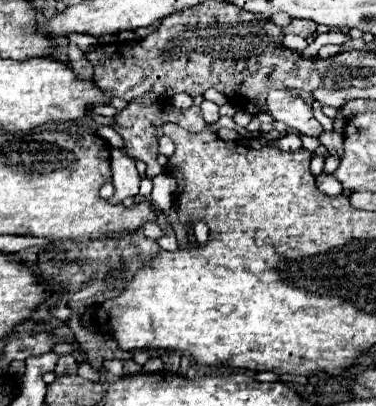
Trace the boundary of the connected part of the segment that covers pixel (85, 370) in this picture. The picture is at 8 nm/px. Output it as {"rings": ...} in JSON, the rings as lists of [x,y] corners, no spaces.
{"rings":[[[82,363],[78,367],[78,375],[84,377],[84,379],[88,379],[88,381],[92,381],[92,383],[100,383],[100,373],[90,363]]]}

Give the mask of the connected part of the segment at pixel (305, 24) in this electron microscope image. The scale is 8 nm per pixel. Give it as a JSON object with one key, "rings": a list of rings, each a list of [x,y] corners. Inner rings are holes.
{"rings":[[[294,19],[288,27],[284,27],[284,35],[295,33],[296,35],[300,35],[303,38],[308,38],[311,34],[316,32],[317,25],[313,21],[306,19]]]}

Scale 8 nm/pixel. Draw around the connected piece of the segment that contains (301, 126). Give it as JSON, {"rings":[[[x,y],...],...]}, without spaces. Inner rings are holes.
{"rings":[[[288,89],[268,93],[268,113],[276,121],[286,123],[290,129],[300,131],[302,135],[320,137],[324,133],[324,127],[314,119],[310,105],[304,103],[298,93]]]}

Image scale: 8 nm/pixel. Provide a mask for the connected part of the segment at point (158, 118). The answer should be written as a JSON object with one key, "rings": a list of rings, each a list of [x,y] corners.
{"rings":[[[146,93],[144,97],[138,97],[134,101],[128,103],[128,107],[124,111],[120,111],[120,115],[116,117],[116,125],[114,129],[124,137],[126,141],[126,147],[124,151],[134,157],[134,159],[140,159],[148,165],[146,169],[146,177],[154,179],[156,175],[160,175],[164,169],[158,165],[156,157],[158,157],[158,139],[162,137],[162,125],[164,123],[176,123],[180,127],[184,127],[186,131],[190,133],[200,133],[204,127],[206,127],[206,121],[202,119],[202,113],[200,113],[200,107],[192,105],[190,109],[176,109],[172,103],[168,101],[160,101],[154,93]]]}

